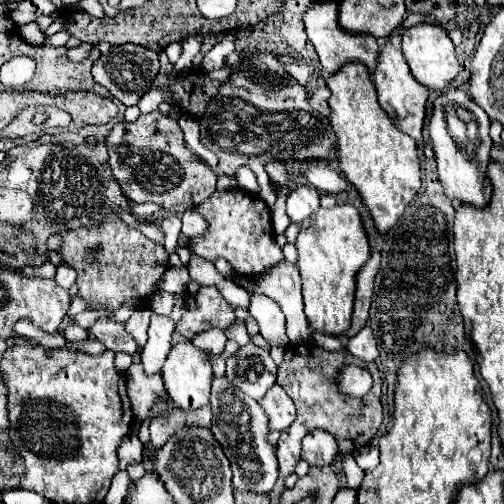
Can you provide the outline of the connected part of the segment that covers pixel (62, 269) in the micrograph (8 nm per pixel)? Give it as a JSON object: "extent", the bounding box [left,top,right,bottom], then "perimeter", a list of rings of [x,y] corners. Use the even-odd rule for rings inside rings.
{"extent":[54,264,76,290],"perimeter":[[[60,264],[58,270],[56,270],[56,276],[54,276],[54,282],[56,282],[60,288],[70,290],[70,286],[74,284],[74,280],[76,280],[74,268],[70,268],[70,266],[66,266],[66,264]]]}

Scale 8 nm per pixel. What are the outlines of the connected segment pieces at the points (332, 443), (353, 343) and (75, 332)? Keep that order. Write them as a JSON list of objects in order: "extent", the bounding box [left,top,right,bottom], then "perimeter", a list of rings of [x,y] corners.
[{"extent":[302,430,338,466],"perimeter":[[[314,430],[308,432],[302,440],[302,460],[306,460],[310,466],[326,466],[334,460],[338,454],[338,444],[330,432]]]},{"extent":[348,326,378,362],"perimeter":[[[364,326],[354,338],[348,340],[348,350],[356,356],[362,358],[364,362],[374,362],[378,358],[378,348],[376,348],[376,340],[370,332],[368,326]]]},{"extent":[64,324,88,342],"perimeter":[[[70,324],[70,326],[64,330],[64,337],[68,342],[76,342],[76,340],[88,338],[88,332],[86,332],[84,328],[80,328],[78,324]]]}]

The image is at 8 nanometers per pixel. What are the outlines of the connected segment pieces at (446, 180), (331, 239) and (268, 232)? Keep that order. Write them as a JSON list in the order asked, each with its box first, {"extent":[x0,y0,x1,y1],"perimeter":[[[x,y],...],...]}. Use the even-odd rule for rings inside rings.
[{"extent":[428,88,492,208],"perimeter":[[[448,88],[446,92],[442,92],[436,100],[434,114],[440,114],[440,108],[446,108],[448,118],[432,116],[428,124],[428,134],[430,134],[432,148],[438,162],[440,184],[444,186],[444,192],[448,194],[454,206],[466,202],[466,204],[474,204],[482,208],[490,200],[490,186],[486,182],[486,166],[490,162],[490,146],[492,146],[492,138],[488,136],[490,118],[460,88]],[[456,126],[460,126],[460,130]]]},{"extent":[296,204,370,336],"perimeter":[[[350,204],[320,208],[302,222],[300,234],[296,238],[296,250],[298,270],[302,276],[304,314],[310,328],[316,332],[340,336],[350,326],[356,274],[370,258],[370,242],[360,212]]]},{"extent":[188,188,284,276],"perimeter":[[[242,188],[214,192],[208,200],[198,204],[196,210],[208,222],[206,234],[200,238],[190,238],[188,242],[188,248],[198,256],[212,262],[224,258],[240,276],[256,276],[284,260],[282,248],[272,238],[274,230],[270,224],[270,208],[260,200],[260,196]]]}]

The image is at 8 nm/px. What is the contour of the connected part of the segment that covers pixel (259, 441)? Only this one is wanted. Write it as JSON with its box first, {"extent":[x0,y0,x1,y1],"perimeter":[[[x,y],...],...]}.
{"extent":[212,378,278,492],"perimeter":[[[216,378],[212,384],[212,434],[222,444],[226,458],[230,460],[234,472],[234,488],[248,492],[270,492],[278,478],[278,460],[274,456],[274,446],[266,440],[270,428],[266,412],[250,396],[242,394],[230,380]]]}

